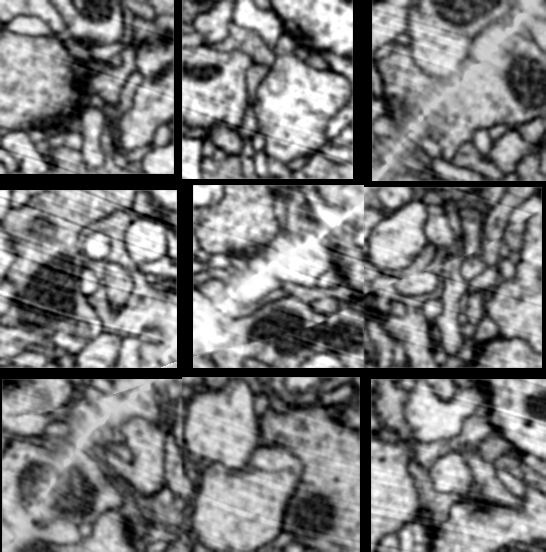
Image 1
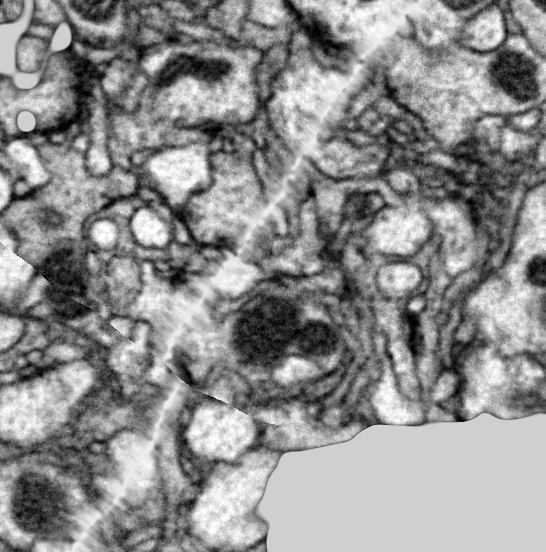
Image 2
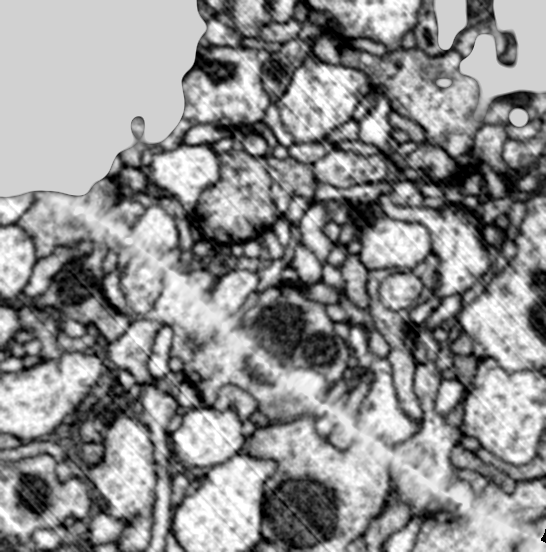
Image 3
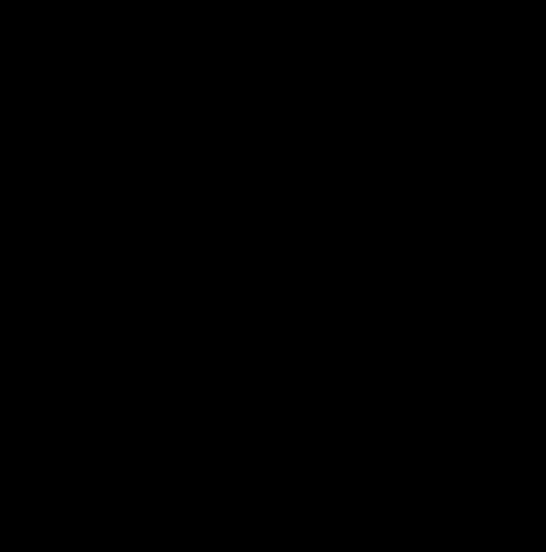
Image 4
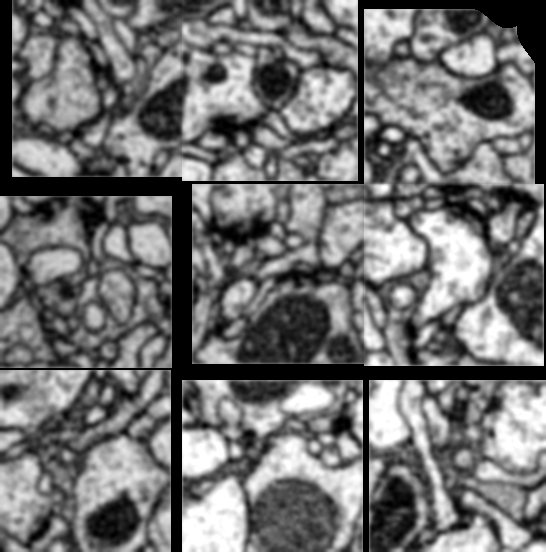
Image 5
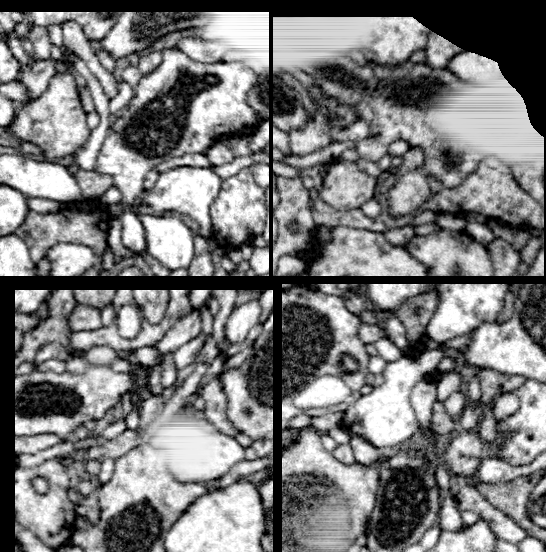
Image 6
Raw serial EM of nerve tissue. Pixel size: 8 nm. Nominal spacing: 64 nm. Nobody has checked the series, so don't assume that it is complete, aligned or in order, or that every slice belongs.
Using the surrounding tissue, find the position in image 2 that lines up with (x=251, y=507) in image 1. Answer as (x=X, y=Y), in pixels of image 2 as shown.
(x=252, y=499)

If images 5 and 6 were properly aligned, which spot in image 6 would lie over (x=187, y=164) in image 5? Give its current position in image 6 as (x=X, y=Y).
(x=198, y=173)

